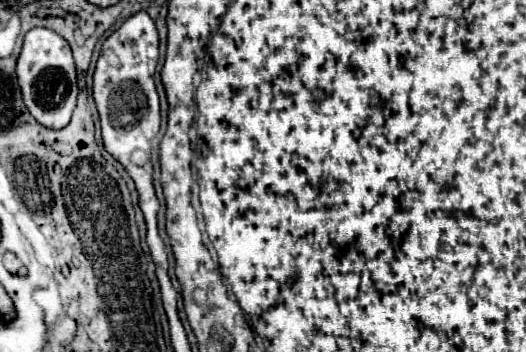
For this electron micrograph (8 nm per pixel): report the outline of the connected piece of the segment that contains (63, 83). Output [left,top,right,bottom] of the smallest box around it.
[16,27,78,129]

